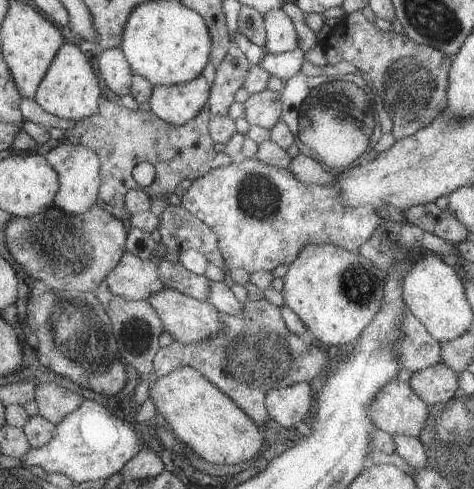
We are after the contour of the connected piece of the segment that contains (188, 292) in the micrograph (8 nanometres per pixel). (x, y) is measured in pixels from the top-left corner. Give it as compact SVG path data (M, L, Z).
M163 258L157 261L157 273L164 287L180 294L204 301L208 296L209 280L204 275L195 275L177 261L173 264Z

